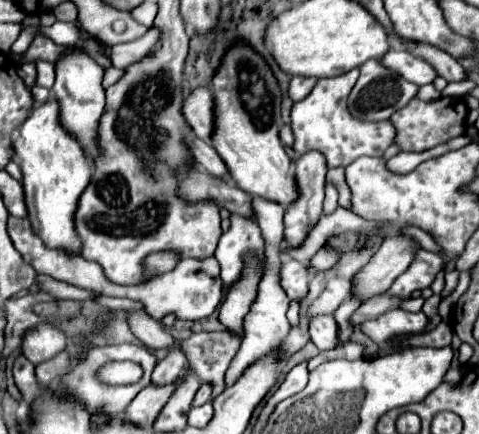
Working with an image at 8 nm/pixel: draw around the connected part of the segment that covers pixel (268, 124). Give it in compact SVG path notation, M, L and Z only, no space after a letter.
M245 44L231 46L211 84L215 94L215 134L211 146L223 158L233 182L251 196L277 202L283 208L295 202L297 182L291 176L291 158L281 140L281 90L265 60Z

